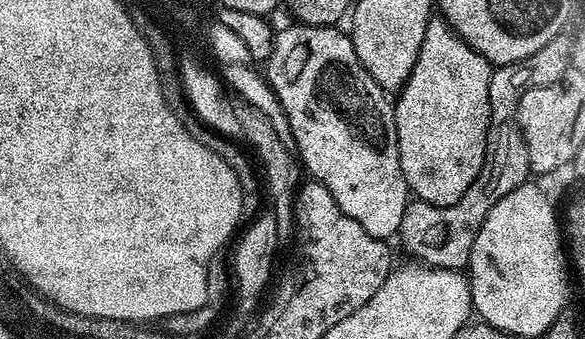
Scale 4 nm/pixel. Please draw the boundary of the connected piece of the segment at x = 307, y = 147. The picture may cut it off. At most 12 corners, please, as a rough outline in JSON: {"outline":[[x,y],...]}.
{"outline":[[292,23],[266,80],[303,168],[370,235],[410,190],[347,32]]}

